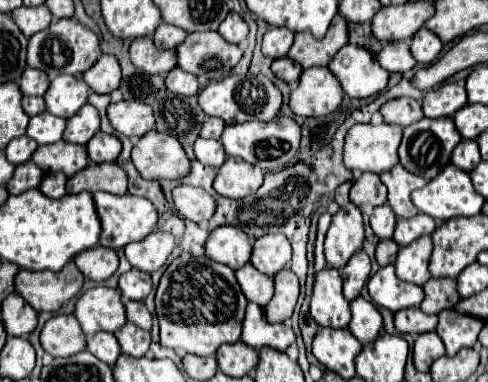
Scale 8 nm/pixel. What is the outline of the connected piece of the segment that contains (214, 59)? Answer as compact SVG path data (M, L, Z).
M217 31L189 33L177 47L177 65L209 81L221 81L239 63L241 55L241 47L227 43Z

